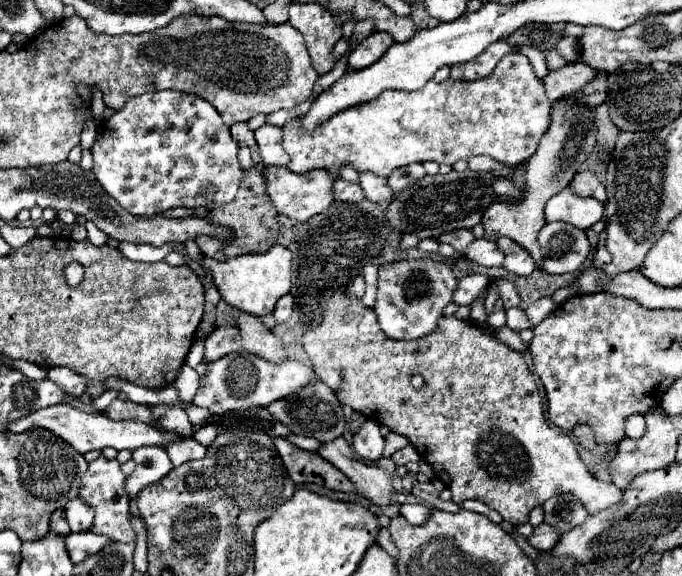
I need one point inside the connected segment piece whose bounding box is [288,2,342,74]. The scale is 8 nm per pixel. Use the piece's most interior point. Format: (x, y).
(321, 31)

